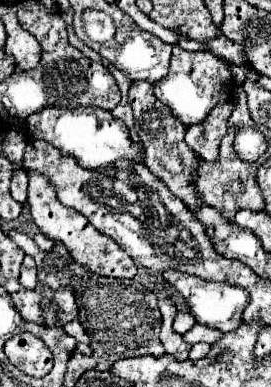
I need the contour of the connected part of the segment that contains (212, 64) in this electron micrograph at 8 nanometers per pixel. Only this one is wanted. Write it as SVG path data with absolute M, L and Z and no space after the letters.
M174 44L172 64L170 64L166 78L162 78L154 84L156 98L162 104L166 104L172 110L172 114L178 120L182 120L186 126L204 122L204 118L210 114L210 110L218 102L230 98L232 92L234 92L234 80L230 76L230 68L226 66L226 62L222 62L220 58L216 58L210 52L182 50L178 44Z

